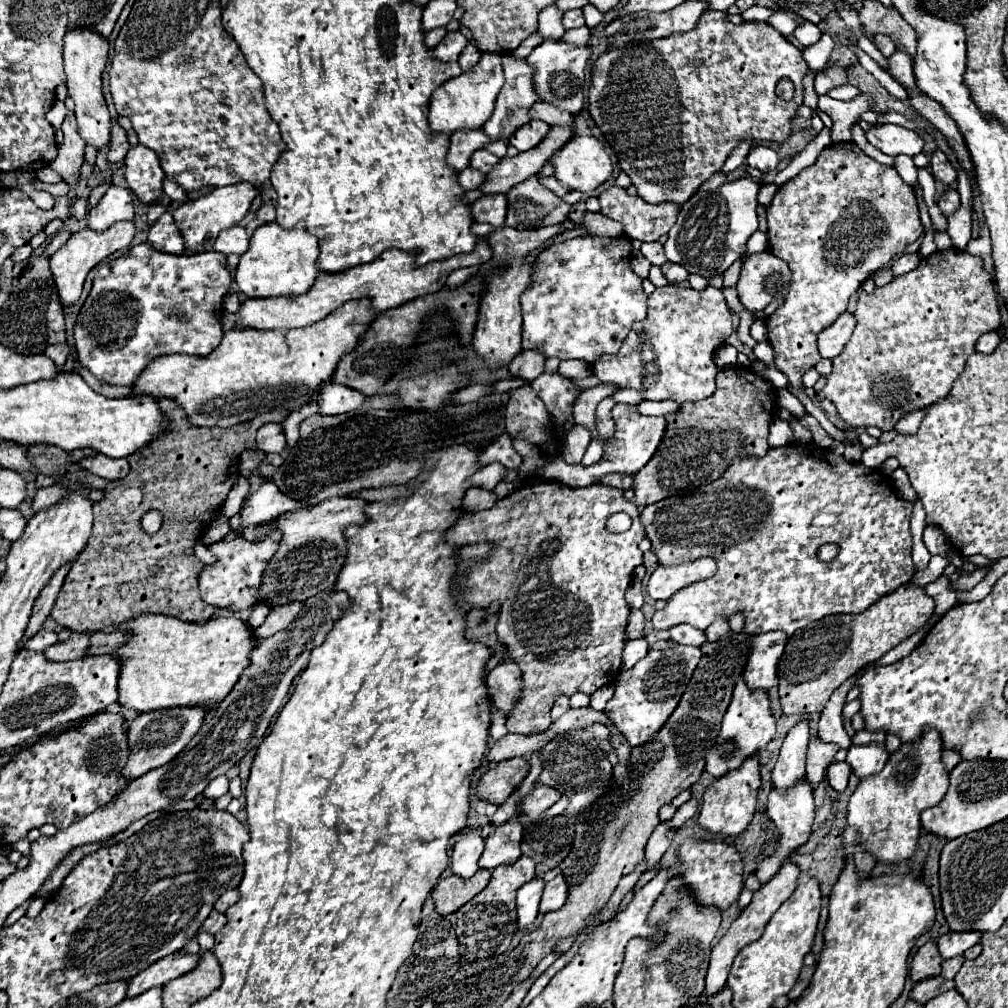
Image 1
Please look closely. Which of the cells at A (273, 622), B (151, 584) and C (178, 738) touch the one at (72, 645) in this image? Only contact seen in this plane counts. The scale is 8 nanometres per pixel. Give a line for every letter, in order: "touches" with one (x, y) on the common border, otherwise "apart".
A: apart
B: touches (81, 631)
C: apart

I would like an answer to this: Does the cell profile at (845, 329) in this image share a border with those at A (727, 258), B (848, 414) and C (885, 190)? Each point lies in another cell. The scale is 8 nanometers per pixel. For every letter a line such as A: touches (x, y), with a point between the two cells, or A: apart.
A: apart
B: touches (848, 338)
C: touches (824, 329)

